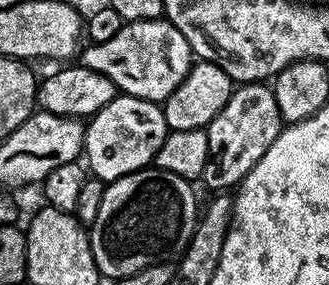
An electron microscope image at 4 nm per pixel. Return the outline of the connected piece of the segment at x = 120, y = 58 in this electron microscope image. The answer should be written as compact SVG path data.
M130 20L107 42L90 43L79 53L80 67L90 68L113 80L124 95L163 102L187 78L195 57L187 38L175 25L159 20Z

